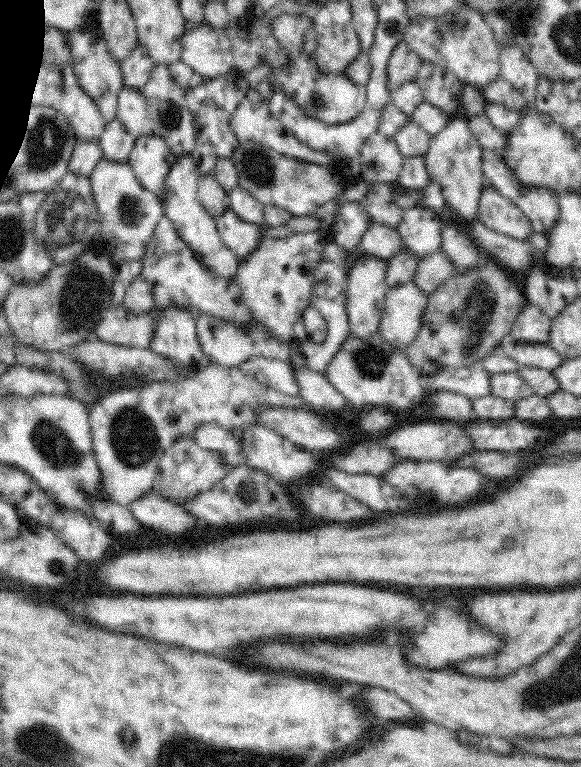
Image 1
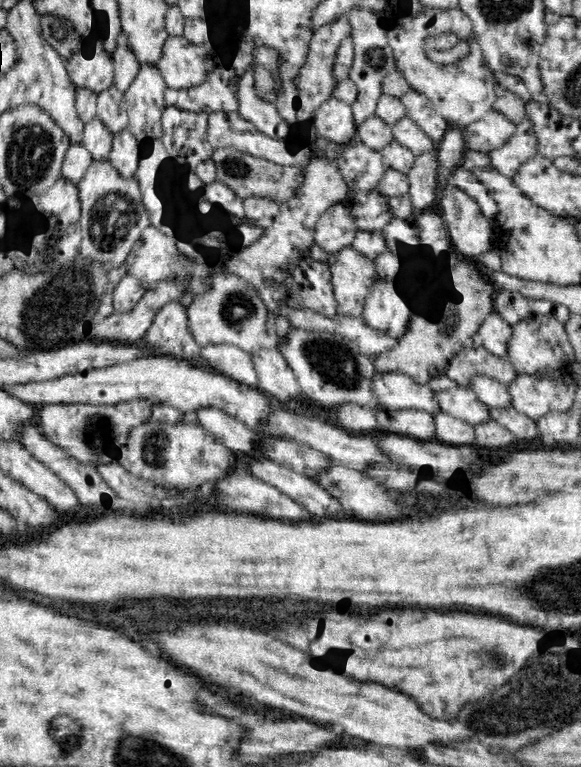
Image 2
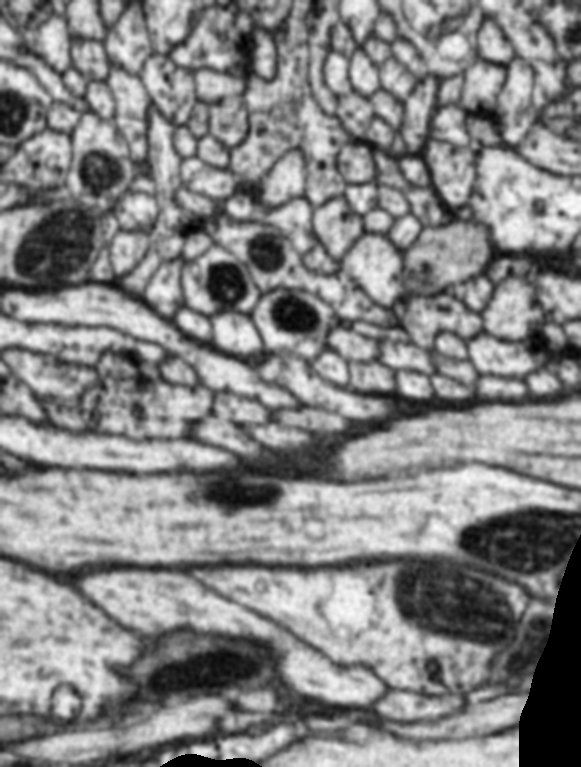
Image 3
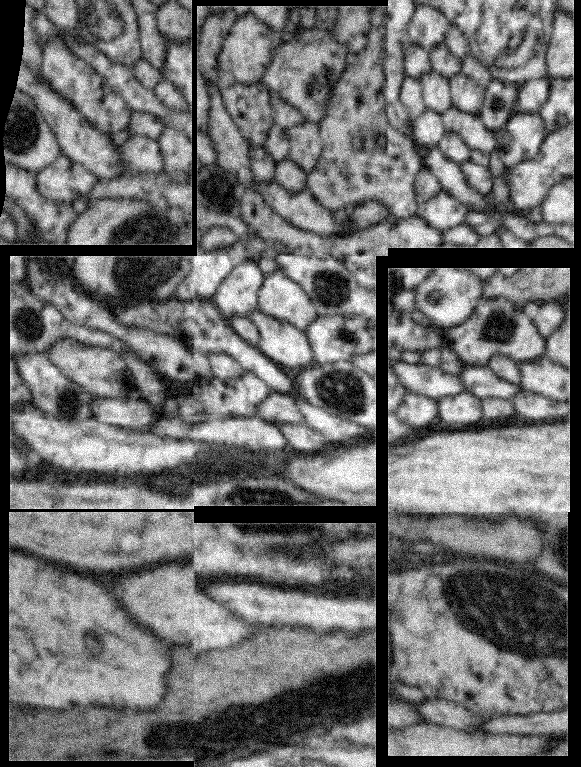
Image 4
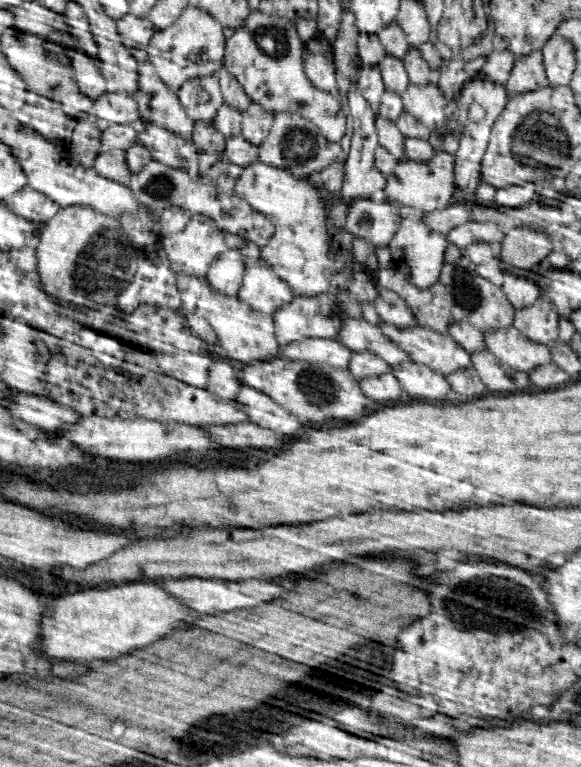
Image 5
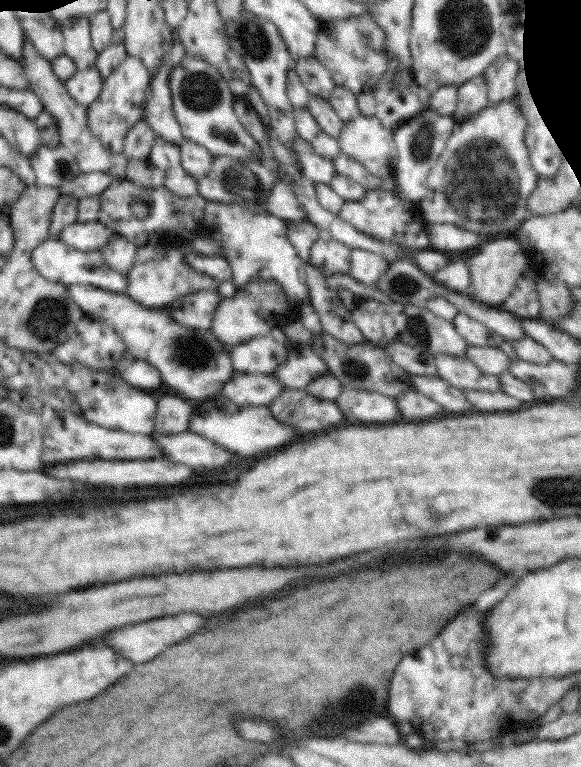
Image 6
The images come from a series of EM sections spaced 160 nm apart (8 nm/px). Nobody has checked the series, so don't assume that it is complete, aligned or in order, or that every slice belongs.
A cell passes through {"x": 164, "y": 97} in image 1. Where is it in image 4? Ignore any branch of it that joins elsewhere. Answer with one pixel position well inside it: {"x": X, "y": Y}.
{"x": 211, "y": 36}

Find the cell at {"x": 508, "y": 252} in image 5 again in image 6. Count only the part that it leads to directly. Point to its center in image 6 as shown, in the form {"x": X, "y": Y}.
{"x": 493, "y": 272}

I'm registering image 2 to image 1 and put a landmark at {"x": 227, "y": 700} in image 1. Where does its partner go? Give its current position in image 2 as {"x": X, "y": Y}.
{"x": 192, "y": 698}

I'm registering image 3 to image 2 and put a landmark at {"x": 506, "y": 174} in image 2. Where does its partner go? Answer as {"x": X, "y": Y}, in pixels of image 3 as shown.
{"x": 493, "y": 136}

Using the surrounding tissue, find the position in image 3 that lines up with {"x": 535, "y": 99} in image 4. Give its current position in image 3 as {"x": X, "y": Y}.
{"x": 463, "y": 73}

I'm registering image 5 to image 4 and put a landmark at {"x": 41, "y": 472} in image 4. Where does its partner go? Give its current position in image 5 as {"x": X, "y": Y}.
{"x": 21, "y": 489}

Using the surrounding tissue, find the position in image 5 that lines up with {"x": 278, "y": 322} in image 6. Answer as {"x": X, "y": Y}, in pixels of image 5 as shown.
{"x": 313, "y": 278}

